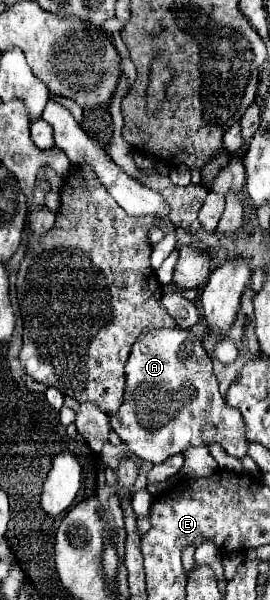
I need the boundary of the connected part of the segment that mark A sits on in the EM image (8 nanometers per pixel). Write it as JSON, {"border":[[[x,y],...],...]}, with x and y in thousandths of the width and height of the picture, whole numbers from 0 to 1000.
{"border":[[[563,548],[526,555],[489,578],[481,598],[467,605],[467,655],[459,675],[407,695],[415,718],[481,745],[496,758],[556,772],[600,772],[622,762],[674,755],[704,742],[763,742],[763,738],[815,738],[830,752],[859,762],[904,762],[919,752],[919,735],[904,725],[896,692],[837,675],[807,652],[807,635],[785,618],[785,598],[756,585],[748,572],[726,565],[719,555],[689,548]]]}

